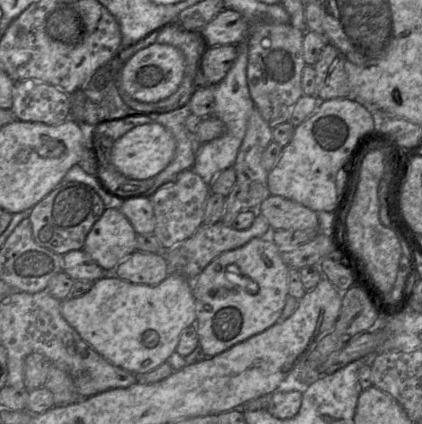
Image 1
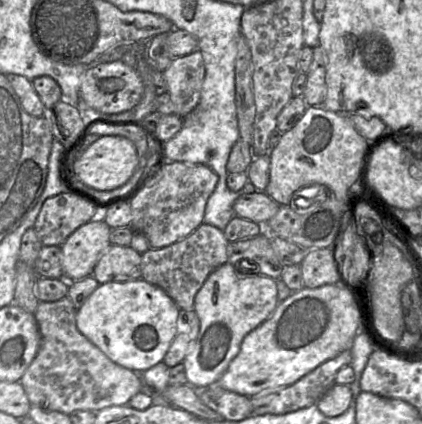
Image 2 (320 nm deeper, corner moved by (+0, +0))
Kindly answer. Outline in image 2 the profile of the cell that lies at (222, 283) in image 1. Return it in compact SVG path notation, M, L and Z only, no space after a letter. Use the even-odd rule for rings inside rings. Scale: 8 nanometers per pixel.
M231 263L222 264L209 274L195 295L193 310L200 320L200 330L183 360L187 384L194 388L216 384L239 352L243 338L269 318L278 305L276 280L252 273L248 265L253 264L237 269Z

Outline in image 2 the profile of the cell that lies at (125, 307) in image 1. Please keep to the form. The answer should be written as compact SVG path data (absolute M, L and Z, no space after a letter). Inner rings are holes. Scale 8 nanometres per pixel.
M142 278L99 284L76 310L77 329L111 361L142 373L163 361L177 333L180 308L160 287Z

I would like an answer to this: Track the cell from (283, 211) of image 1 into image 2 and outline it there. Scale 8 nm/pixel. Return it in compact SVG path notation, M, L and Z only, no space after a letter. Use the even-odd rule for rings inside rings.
M265 191L243 194L233 204L234 214L257 223L260 233L268 230L268 221L277 213L279 207Z

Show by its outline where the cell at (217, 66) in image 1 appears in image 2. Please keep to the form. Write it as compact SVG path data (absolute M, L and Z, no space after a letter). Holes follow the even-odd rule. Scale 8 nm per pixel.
M199 49L192 53L173 58L162 72L167 93L175 106L175 113L185 117L198 104L205 78L205 63Z

